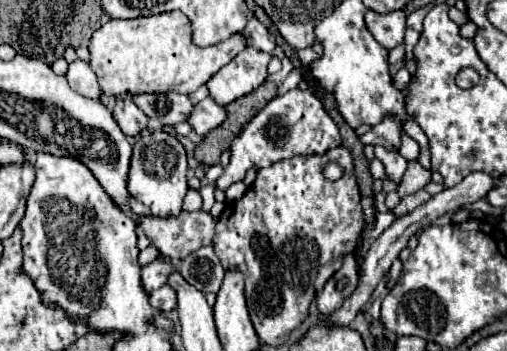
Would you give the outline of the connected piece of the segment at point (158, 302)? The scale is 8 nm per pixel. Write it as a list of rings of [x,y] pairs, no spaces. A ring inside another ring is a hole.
[[[164,284],[162,288],[158,288],[150,294],[150,302],[152,302],[152,306],[156,306],[162,312],[172,312],[172,310],[176,310],[178,296],[170,284]]]

